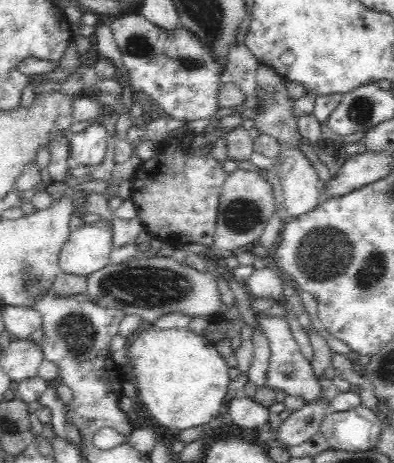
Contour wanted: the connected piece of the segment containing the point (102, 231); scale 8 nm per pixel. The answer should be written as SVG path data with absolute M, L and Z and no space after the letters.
M104 219L70 232L59 255L61 272L88 277L105 268L110 263L109 256L115 252L111 236L112 225Z

